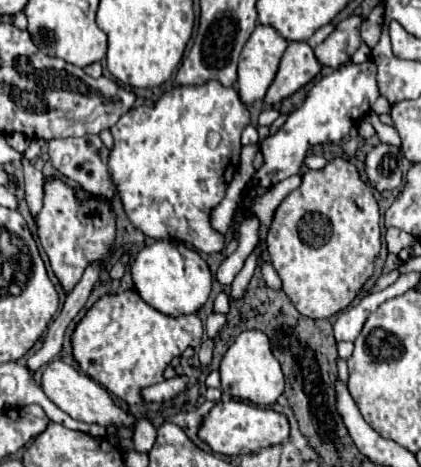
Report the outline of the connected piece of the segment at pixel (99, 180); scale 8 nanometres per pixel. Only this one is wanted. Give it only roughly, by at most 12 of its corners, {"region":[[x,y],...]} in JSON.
{"region":[[99,137],[51,139],[53,167],[111,199],[109,149]]}

